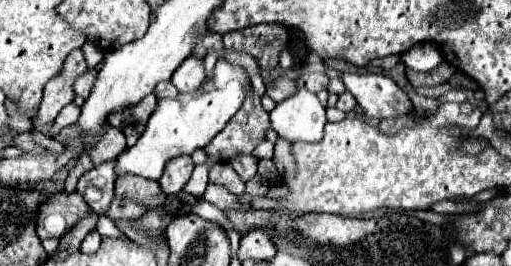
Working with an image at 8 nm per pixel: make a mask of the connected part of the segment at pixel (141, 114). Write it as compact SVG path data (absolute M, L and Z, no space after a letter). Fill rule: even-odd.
M150 94L150 100L142 100L134 106L126 106L114 114L108 116L108 124L122 130L126 134L128 140L128 148L136 144L136 140L142 136L142 132L146 130L146 122L150 118L150 114L156 108L156 96Z

